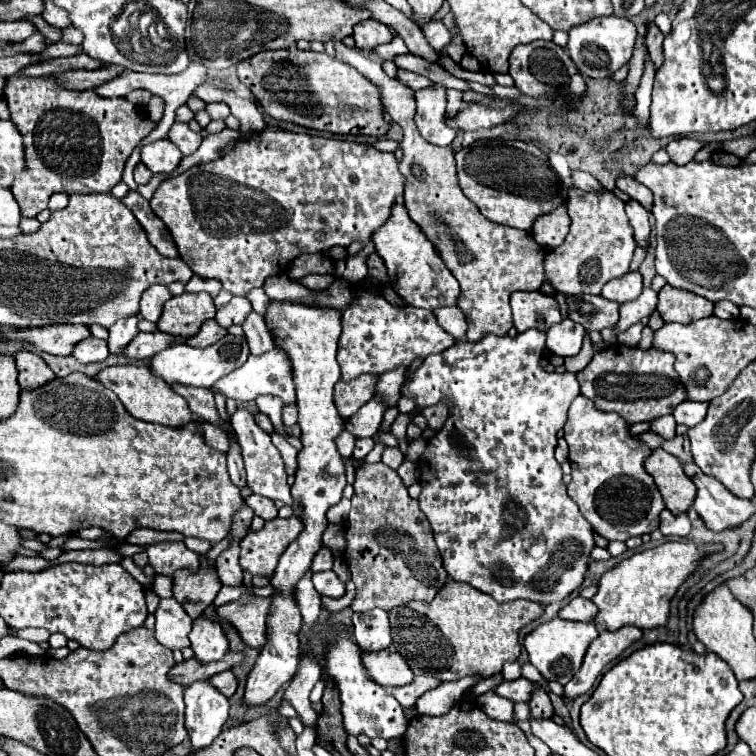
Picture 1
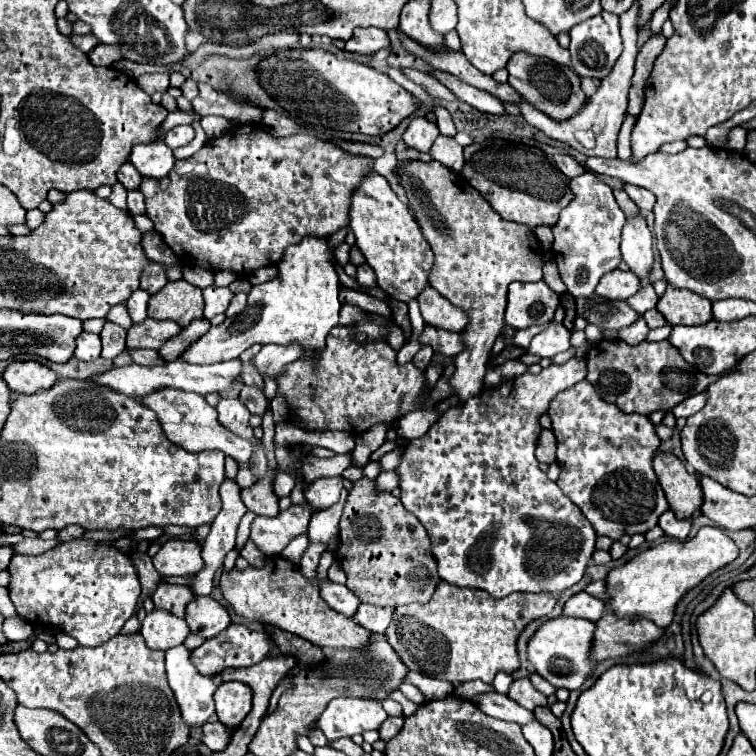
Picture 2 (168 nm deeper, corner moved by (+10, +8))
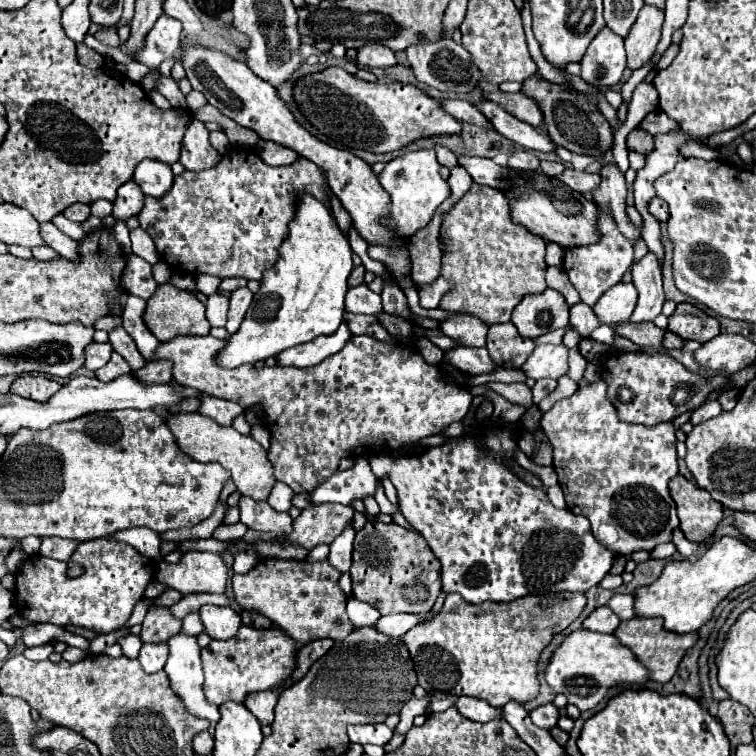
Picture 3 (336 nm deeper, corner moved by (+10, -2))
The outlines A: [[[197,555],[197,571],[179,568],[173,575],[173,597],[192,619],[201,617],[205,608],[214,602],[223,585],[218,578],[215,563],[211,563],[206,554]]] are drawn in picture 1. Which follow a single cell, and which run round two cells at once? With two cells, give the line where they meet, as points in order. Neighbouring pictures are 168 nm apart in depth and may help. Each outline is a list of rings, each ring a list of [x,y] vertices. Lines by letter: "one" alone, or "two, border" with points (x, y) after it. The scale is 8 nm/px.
A: one

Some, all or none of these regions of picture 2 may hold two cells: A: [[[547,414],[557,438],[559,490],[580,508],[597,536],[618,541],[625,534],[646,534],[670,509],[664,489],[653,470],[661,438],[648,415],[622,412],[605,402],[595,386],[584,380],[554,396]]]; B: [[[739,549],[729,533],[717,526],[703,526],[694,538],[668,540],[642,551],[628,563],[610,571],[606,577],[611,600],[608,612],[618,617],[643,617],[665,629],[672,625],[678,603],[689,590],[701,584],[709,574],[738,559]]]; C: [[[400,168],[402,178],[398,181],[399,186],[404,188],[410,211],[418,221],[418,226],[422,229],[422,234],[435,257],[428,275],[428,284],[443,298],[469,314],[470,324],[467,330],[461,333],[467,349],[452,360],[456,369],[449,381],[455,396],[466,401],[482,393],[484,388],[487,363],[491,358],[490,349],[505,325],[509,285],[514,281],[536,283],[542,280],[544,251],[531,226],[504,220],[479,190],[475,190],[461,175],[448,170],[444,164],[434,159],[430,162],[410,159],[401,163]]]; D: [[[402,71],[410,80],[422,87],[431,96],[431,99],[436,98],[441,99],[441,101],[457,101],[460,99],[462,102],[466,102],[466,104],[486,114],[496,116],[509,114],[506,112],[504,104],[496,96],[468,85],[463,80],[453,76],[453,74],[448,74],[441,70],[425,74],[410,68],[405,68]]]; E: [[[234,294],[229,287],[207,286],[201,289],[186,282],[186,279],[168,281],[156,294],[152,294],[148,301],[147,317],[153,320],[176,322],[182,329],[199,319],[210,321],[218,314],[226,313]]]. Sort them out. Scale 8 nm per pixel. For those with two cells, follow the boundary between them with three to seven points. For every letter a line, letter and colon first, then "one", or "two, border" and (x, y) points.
A: one
B: one
C: one
D: two, border (430, 75), (433, 75), (443, 83), (458, 99)
E: two, border (203, 289), (202, 298), (204, 306), (202, 312), (204, 318)

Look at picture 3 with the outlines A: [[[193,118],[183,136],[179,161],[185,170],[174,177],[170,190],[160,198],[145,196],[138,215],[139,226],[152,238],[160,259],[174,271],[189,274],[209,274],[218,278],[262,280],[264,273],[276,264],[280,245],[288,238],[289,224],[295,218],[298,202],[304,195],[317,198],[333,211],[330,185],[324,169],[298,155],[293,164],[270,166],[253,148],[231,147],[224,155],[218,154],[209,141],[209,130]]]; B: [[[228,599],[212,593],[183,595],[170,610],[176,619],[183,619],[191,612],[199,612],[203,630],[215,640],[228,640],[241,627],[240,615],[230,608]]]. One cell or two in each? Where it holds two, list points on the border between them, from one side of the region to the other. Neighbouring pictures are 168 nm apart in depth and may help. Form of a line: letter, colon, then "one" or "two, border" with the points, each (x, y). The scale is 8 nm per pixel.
A: two, border (221, 155), (210, 167), (197, 171), (185, 170)
B: two, border (228, 607), (205, 604), (199, 611)

